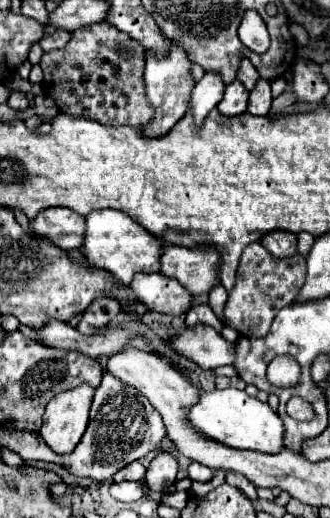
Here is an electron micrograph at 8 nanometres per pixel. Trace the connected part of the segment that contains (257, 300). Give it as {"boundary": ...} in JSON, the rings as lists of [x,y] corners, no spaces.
{"boundary":[[[259,242],[249,244],[239,260],[235,288],[229,292],[223,308],[225,326],[247,338],[263,338],[275,314],[283,306],[291,304],[291,298],[295,298],[295,290],[299,290],[299,286],[303,286],[303,254],[297,252],[289,258],[275,258]]]}

